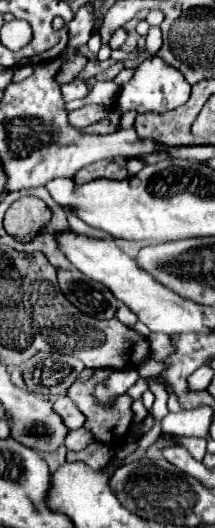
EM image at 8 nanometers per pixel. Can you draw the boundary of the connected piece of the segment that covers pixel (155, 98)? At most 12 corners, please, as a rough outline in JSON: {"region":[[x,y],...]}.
{"region":[[148,57],[122,85],[116,107],[164,113],[184,105],[190,83]]}

